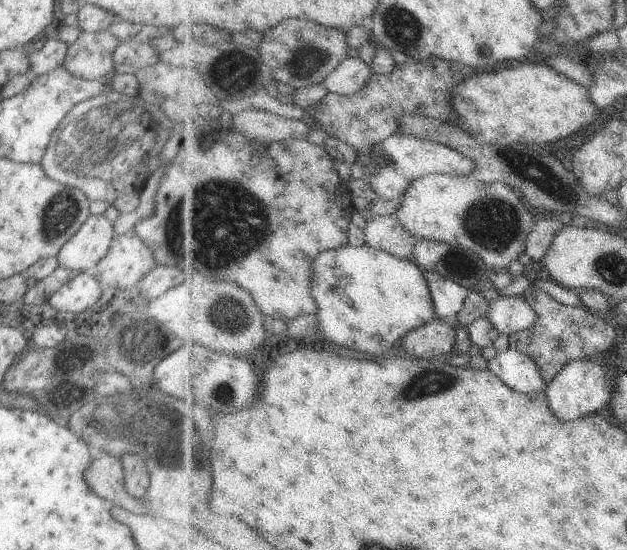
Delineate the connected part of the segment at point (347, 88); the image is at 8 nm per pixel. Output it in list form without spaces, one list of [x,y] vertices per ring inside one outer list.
[[[348,58],[334,74],[326,79],[325,84],[330,93],[353,96],[361,89],[365,89],[373,77],[375,77],[375,71],[365,59]]]

